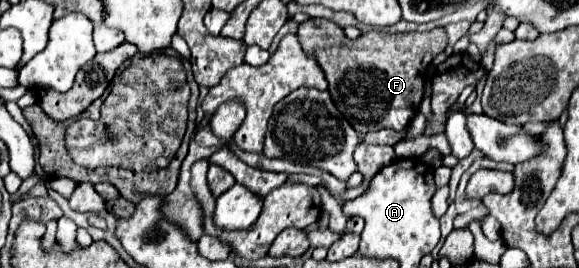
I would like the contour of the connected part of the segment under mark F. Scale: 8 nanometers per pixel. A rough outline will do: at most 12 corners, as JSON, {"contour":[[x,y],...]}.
{"contour":[[298,28],[358,134],[418,114],[444,28]]}

